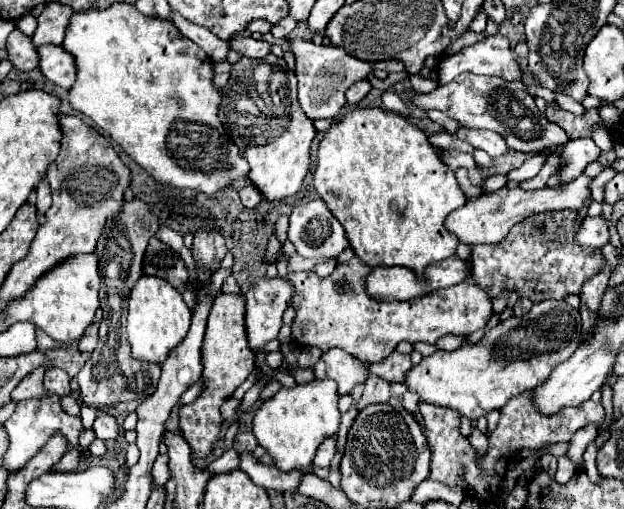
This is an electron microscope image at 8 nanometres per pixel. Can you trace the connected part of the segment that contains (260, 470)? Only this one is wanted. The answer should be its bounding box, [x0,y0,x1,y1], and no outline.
[240,450,302,492]

